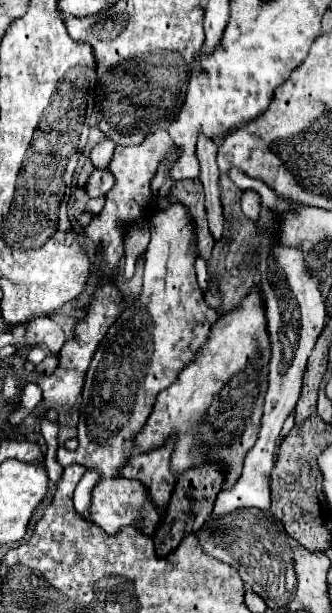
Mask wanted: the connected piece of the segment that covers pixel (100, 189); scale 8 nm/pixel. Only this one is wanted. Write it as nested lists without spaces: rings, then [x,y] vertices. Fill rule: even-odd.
[[[96,169],[86,183],[86,191],[90,197],[106,195],[112,187],[114,187],[114,175],[108,169]]]

